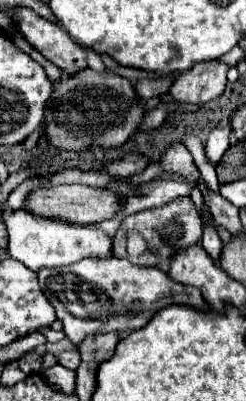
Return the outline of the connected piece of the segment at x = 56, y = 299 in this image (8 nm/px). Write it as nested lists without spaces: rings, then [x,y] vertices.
[[[86,257],[84,261],[66,265],[64,269],[42,269],[38,273],[38,281],[44,295],[54,305],[56,315],[64,325],[64,333],[74,347],[80,347],[88,335],[110,331],[130,333],[142,329],[160,309],[170,303],[206,309],[206,303],[196,287],[180,285],[156,267],[138,267],[118,257]]]

